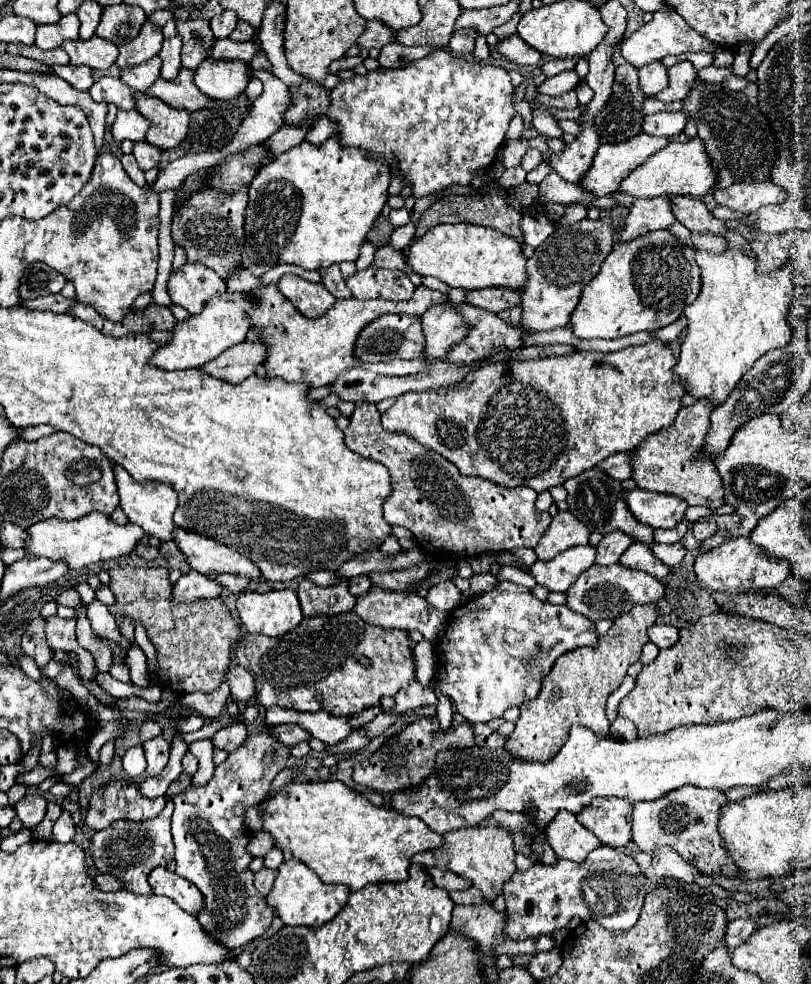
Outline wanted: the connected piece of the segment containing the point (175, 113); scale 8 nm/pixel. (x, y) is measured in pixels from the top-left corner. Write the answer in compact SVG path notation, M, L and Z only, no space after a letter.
M135 93L135 109L151 121L145 137L147 143L157 145L159 149L171 149L185 139L189 127L189 111L173 109L161 99L151 99L143 93Z

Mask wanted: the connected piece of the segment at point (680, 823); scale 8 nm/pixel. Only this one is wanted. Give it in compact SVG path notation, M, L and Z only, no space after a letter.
M693 785L669 791L665 797L653 801L637 801L633 805L633 841L641 851L653 851L657 845L669 845L681 853L685 861L701 869L705 875L727 875L737 877L737 869L727 857L723 839L717 831L719 809L727 803L723 791L701 789Z

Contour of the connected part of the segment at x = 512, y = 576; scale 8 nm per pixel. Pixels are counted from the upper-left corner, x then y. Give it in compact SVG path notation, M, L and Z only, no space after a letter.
M501 567L499 573L497 573L497 577L499 577L499 581L503 581L503 579L505 581L513 581L513 583L525 585L529 589L533 589L537 585L537 581L531 577L531 573L525 573L525 571L517 569L517 567Z

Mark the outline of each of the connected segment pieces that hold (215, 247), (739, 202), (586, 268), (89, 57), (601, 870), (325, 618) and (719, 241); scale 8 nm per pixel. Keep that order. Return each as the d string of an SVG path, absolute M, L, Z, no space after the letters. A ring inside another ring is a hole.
M241 187L235 193L221 193L217 189L205 189L191 195L185 205L173 215L171 237L177 247L183 247L187 261L201 263L213 269L219 277L227 277L233 269L241 265L241 251L245 243L245 211L249 187Z
M771 179L753 181L753 183L733 183L725 189L715 187L713 197L719 205L725 205L739 213L757 213L765 205L783 203L785 189L775 185Z
M583 219L569 227L557 227L545 243L535 249L535 255L527 261L527 283L521 297L523 317L521 325L529 331L551 331L569 325L571 311L575 309L579 295L587 281L597 273L605 257L615 243L615 225L611 219Z
M97 35L87 41L65 41L61 47L67 51L73 65L87 65L91 69L109 69L119 57L117 45Z
M599 847L587 855L587 861L573 863L559 859L555 867L533 865L525 873L515 873L503 889L507 903L503 935L513 941L529 937L551 937L553 931L563 929L571 917L583 921L591 919L609 931L627 931L637 919L645 901L645 877L639 865L613 847Z
M349 613L331 615L331 617L329 615L303 617L297 629L277 639L245 633L235 645L235 657L237 657L237 663L255 677L255 685L257 685L255 699L261 705L265 707L279 705L283 709L311 711L311 713L327 711L331 715L343 715L343 717L351 717L365 707L379 705L381 697L395 697L395 693L401 687L409 685L409 681L415 677L409 639L405 631L365 625L363 621L355 621L355 615L349 615ZM359 655L365 655L367 659L371 659L371 667L363 667L357 661Z
M691 233L691 240L697 249L708 250L714 253L721 253L728 247L726 239L708 233Z

